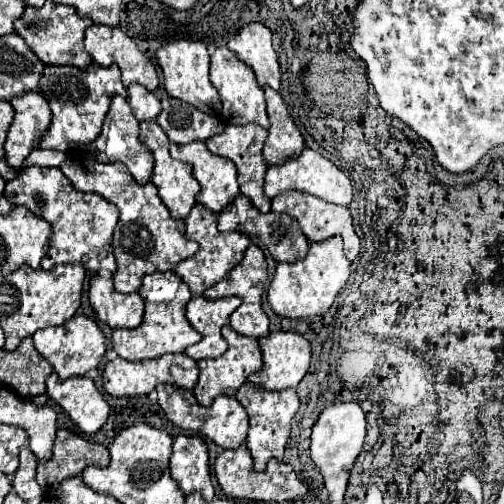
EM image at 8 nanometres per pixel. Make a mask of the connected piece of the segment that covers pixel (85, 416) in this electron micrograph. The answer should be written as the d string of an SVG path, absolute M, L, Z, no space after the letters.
M52 373L46 381L48 395L68 413L72 423L86 435L94 435L108 419L110 405L88 377L60 381Z

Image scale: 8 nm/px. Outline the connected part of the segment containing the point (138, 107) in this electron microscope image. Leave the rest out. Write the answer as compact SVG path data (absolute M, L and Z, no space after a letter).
M130 85L128 93L128 103L138 121L152 121L160 115L162 105L154 93L148 93L148 89L144 89L142 85Z

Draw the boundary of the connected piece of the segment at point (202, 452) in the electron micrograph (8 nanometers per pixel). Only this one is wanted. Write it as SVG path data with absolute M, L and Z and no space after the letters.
M178 435L174 439L170 473L186 495L198 491L206 501L214 499L214 485L210 479L210 465L208 465L208 449L200 437Z

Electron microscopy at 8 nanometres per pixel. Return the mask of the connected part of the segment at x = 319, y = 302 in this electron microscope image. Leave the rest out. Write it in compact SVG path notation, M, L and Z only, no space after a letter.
M332 237L322 243L312 243L308 257L296 263L280 263L268 289L268 303L276 315L288 319L302 319L326 313L340 289L350 277L350 261L342 251L340 237Z

